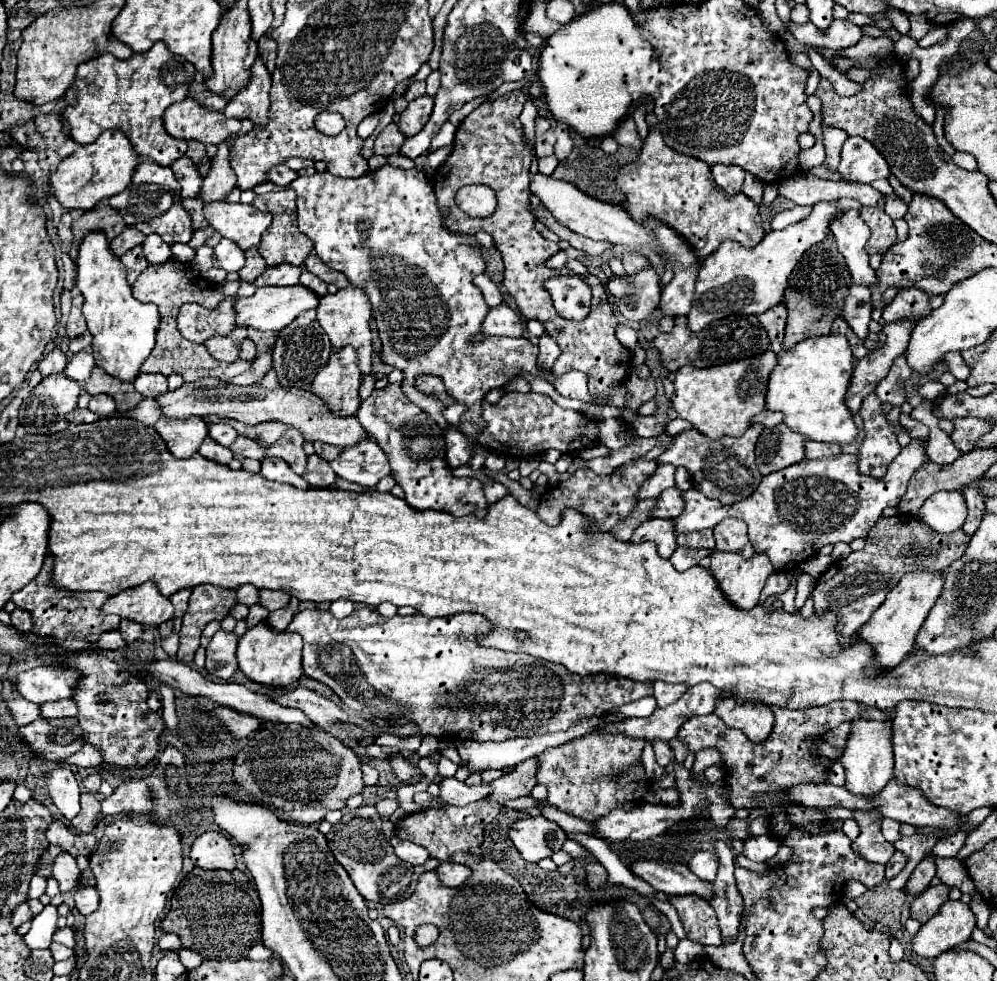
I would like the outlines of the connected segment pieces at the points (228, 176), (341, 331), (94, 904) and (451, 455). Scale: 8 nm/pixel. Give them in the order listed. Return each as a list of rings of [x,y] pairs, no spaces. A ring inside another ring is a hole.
[[[223,142],[217,146],[217,155],[211,159],[211,171],[203,179],[201,199],[203,203],[227,199],[227,195],[235,185],[237,185],[237,179],[229,165],[229,146],[227,142]]]
[[[349,285],[345,289],[339,289],[333,295],[323,295],[319,299],[319,307],[317,307],[317,321],[321,323],[321,327],[325,329],[325,333],[331,339],[331,345],[343,347],[343,345],[351,345],[357,349],[359,355],[359,367],[363,373],[369,373],[371,369],[371,359],[373,359],[373,347],[371,347],[371,329],[369,323],[373,321],[371,315],[373,307],[369,303],[369,297],[365,295],[365,291],[361,287]]]
[[[79,887],[75,891],[75,905],[81,915],[89,915],[99,907],[99,891],[95,887]]]
[[[447,427],[445,431],[445,461],[449,467],[461,467],[467,465],[467,461],[471,459],[469,453],[469,445],[465,441],[465,437],[455,429],[455,427]]]

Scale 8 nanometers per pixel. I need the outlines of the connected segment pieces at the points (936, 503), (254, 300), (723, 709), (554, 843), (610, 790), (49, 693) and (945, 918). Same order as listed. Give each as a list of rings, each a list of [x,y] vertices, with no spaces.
[[[943,491],[931,495],[921,509],[923,521],[937,533],[953,533],[961,529],[967,517],[965,499],[959,491]]]
[[[261,287],[251,297],[237,297],[235,311],[237,311],[237,325],[241,327],[255,327],[259,331],[283,331],[301,311],[317,307],[317,295],[309,291],[309,287]]]
[[[733,697],[719,699],[715,705],[717,717],[721,717],[729,727],[741,729],[753,743],[763,743],[773,729],[775,717],[769,705],[757,703],[737,703]]]
[[[541,815],[525,817],[513,823],[509,829],[509,837],[525,861],[537,863],[561,851],[567,833],[555,821],[549,821]]]
[[[585,735],[537,755],[535,779],[547,787],[549,805],[583,821],[595,823],[609,811],[633,811],[633,807],[645,803],[645,795],[651,789],[651,779],[645,775],[641,763],[643,747],[645,741],[629,739],[625,735]]]
[[[51,663],[19,673],[15,683],[21,697],[31,703],[43,705],[47,701],[71,699],[73,687],[77,685],[79,677],[81,671],[73,671],[73,667],[61,667],[59,663]]]
[[[947,901],[935,917],[921,925],[919,933],[913,937],[913,951],[921,957],[935,959],[943,951],[969,941],[975,927],[977,919],[967,903]]]

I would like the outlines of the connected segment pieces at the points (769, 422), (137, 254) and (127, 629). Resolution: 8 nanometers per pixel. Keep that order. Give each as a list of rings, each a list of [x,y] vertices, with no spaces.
[[[765,409],[765,411],[761,411],[759,415],[755,415],[751,421],[753,421],[753,423],[761,423],[761,425],[765,425],[765,427],[773,427],[773,425],[783,423],[783,419],[785,419],[785,415],[781,415],[779,411],[775,413],[775,411]]]
[[[141,245],[129,249],[125,255],[121,255],[121,261],[123,261],[125,269],[127,269],[127,281],[129,281],[129,285],[133,285],[135,279],[137,279],[137,277],[147,269],[147,265],[149,265],[147,259],[145,259],[145,255],[143,255],[143,247],[141,247]]]
[[[121,619],[121,627],[119,627],[119,631],[121,631],[121,635],[123,635],[123,639],[127,641],[127,643],[133,643],[135,639],[139,639],[141,635],[143,635],[143,631],[145,631],[145,627],[141,627],[139,623],[133,623],[131,619]]]

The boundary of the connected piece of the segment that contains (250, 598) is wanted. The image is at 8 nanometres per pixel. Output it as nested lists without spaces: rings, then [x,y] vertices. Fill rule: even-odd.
[[[251,585],[235,589],[235,595],[237,595],[237,601],[243,603],[243,605],[247,605],[247,607],[253,605],[253,603],[257,603],[257,589],[251,587]]]

